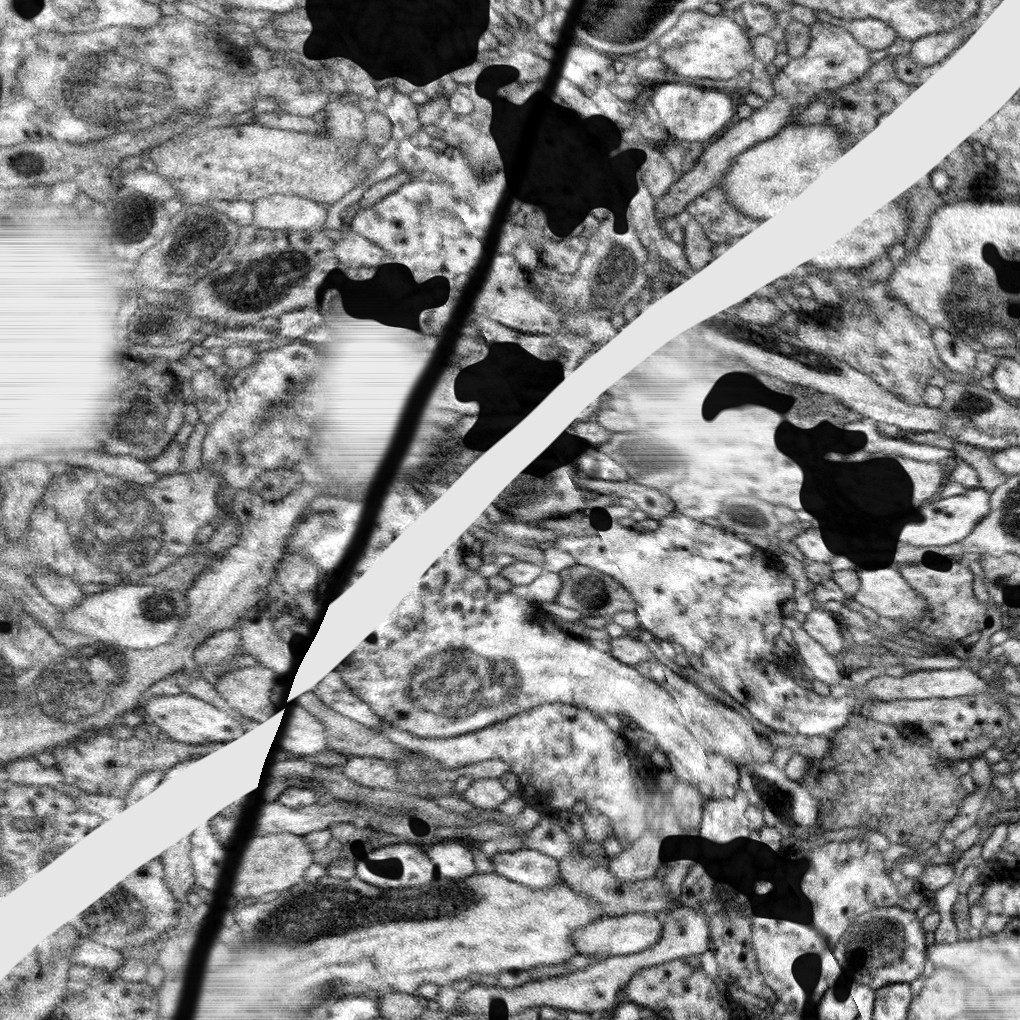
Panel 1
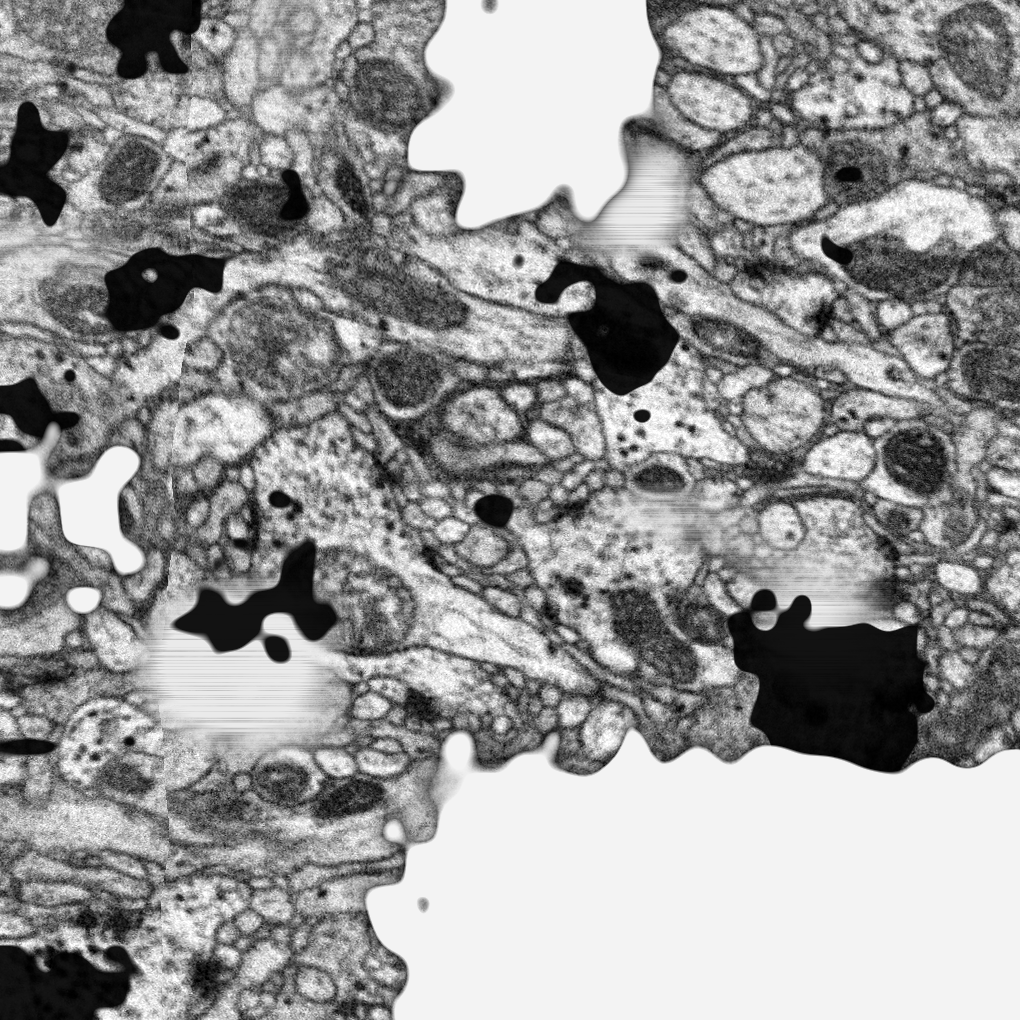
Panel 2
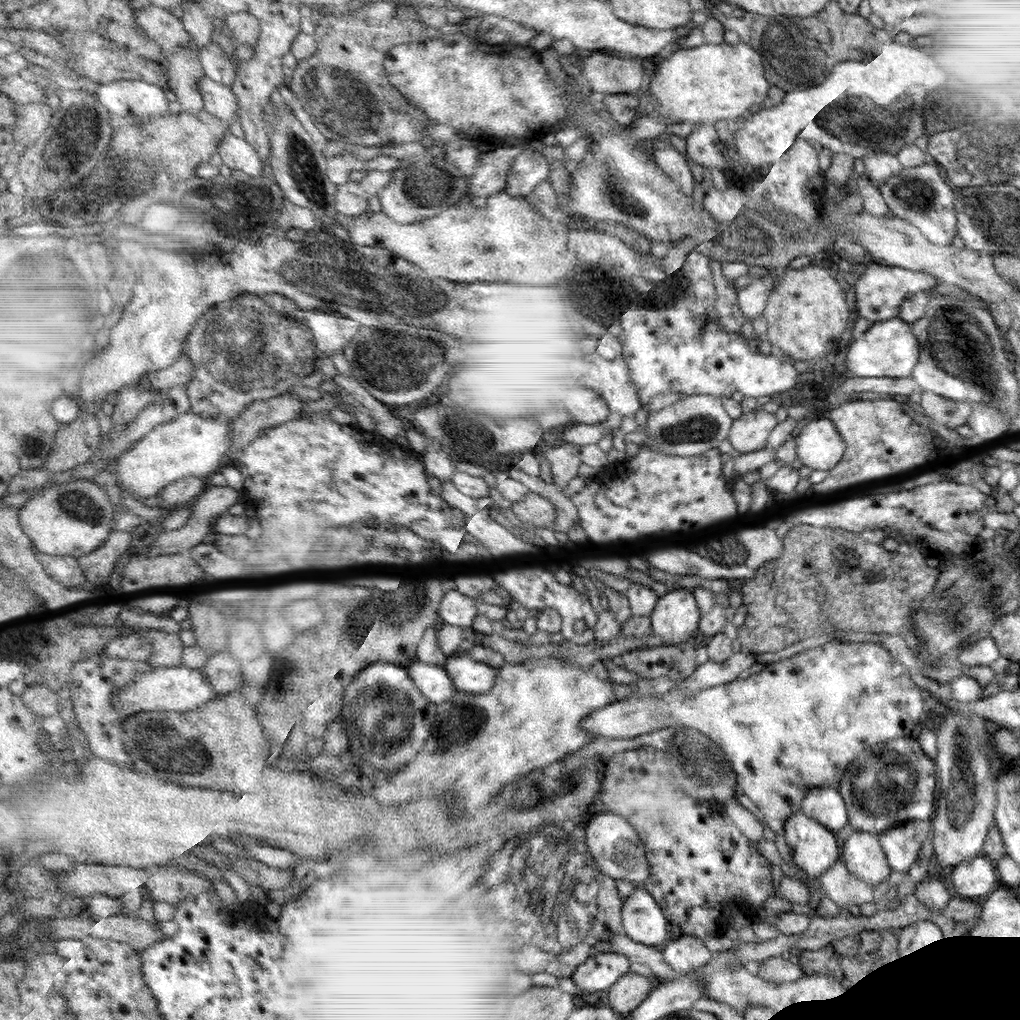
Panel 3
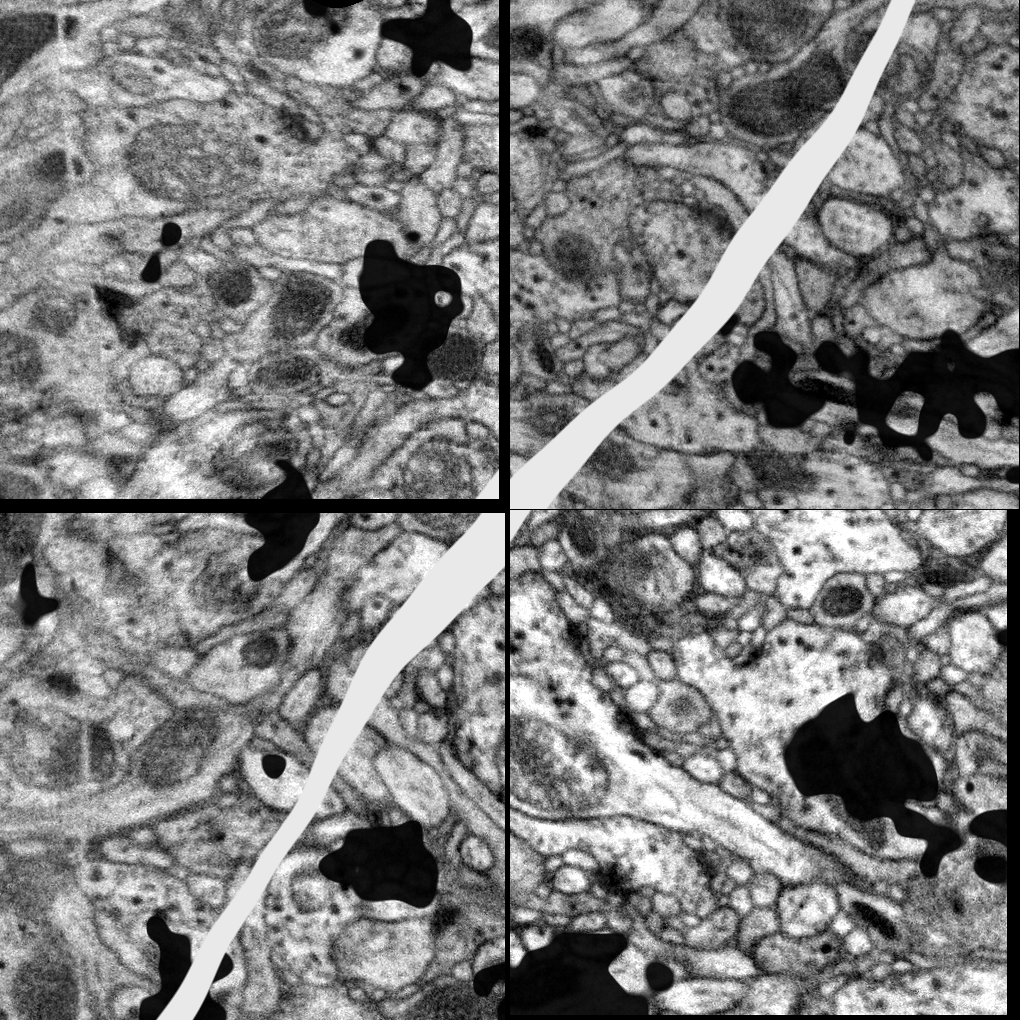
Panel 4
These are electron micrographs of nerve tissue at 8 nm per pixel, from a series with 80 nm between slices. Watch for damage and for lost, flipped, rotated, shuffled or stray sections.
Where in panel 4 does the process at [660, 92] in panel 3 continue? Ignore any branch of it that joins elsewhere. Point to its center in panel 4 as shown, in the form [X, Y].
[944, 299]

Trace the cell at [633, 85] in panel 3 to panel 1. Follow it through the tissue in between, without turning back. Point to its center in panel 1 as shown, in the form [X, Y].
[659, 172]

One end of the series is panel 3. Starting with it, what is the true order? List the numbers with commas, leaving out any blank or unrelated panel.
3, 2, 4, 1

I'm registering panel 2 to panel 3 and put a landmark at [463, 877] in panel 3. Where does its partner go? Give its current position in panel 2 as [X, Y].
[348, 903]

